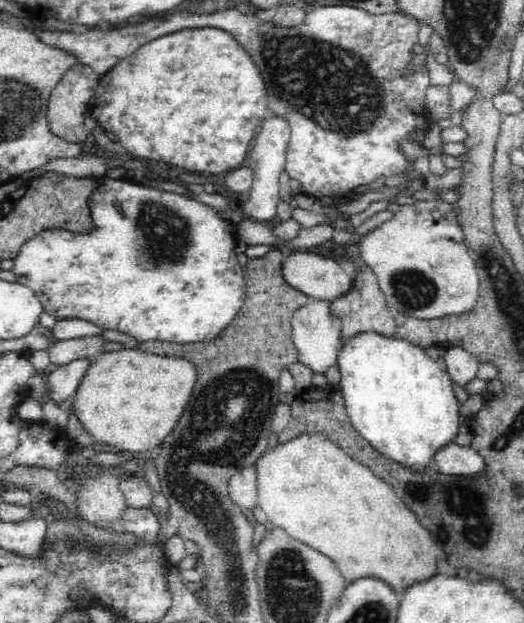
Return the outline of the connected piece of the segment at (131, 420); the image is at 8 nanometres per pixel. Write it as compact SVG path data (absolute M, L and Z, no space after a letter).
M136 348L107 351L85 370L71 399L72 410L99 443L127 452L157 449L184 412L196 376L195 365L183 357L162 357Z

